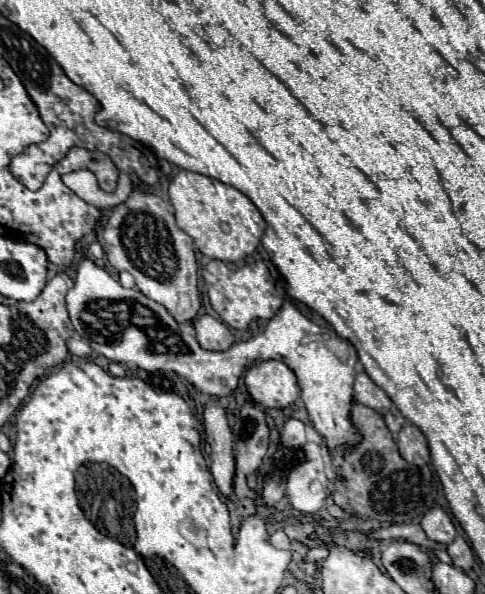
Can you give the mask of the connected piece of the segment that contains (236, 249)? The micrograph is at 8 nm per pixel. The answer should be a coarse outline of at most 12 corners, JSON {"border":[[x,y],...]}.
{"border":[[179,169],[177,225],[203,255],[241,261],[265,221],[235,187]]}

